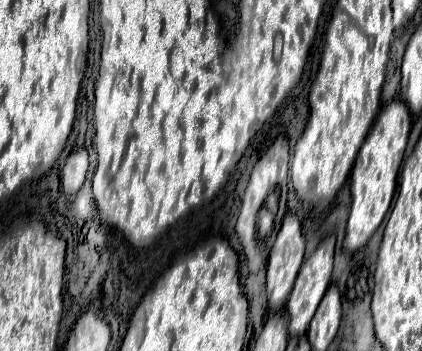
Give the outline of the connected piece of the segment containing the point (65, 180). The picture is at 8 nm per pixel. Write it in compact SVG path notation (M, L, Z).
M76 148L72 150L72 154L66 160L66 166L62 170L62 190L66 194L76 194L88 172L89 156L87 150L84 148Z

